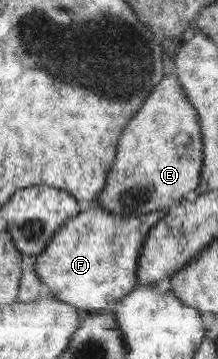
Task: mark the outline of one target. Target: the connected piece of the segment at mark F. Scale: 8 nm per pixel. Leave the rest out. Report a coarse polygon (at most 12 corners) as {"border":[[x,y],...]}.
{"border":[[94,204],[35,262],[60,302],[111,308],[137,282],[148,232],[168,211]]}

